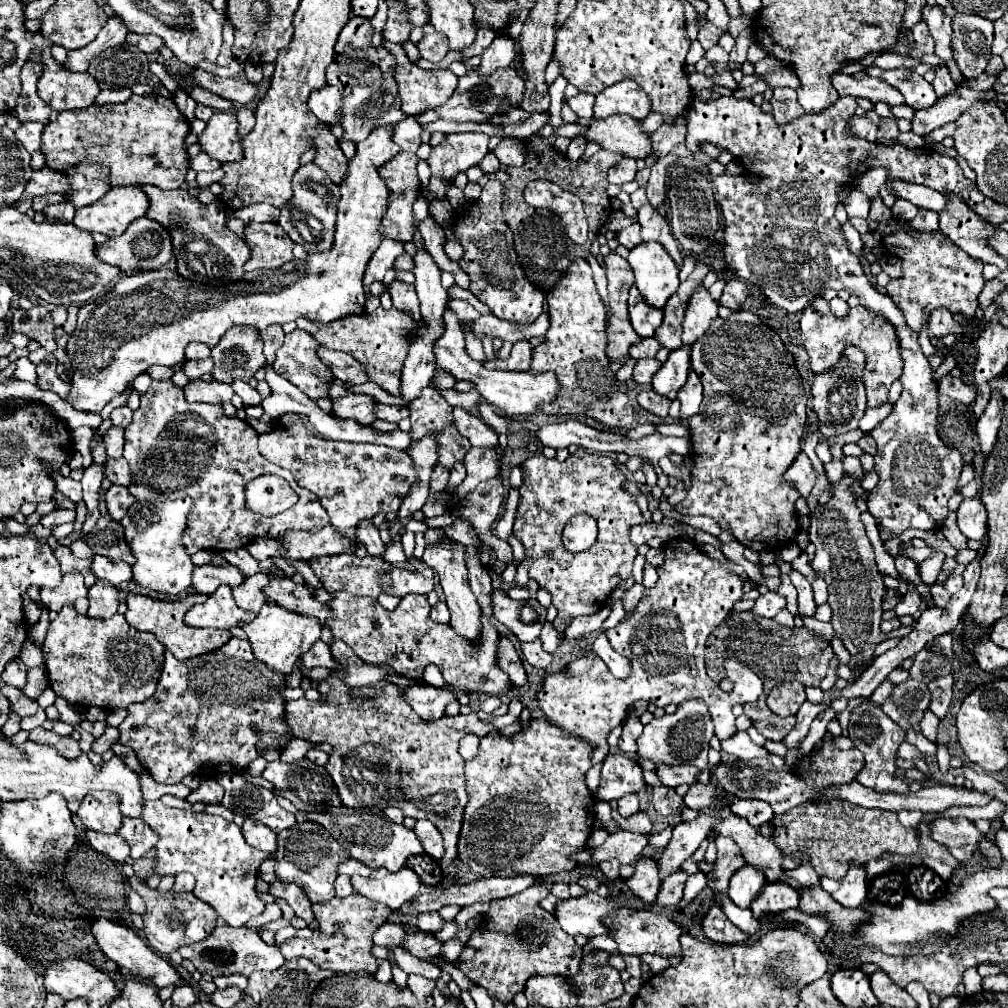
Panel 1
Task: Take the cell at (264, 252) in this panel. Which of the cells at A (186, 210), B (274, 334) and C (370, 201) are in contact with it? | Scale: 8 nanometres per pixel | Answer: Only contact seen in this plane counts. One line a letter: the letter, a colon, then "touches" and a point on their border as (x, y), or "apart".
A: touches (250, 253)
B: apart
C: touches (270, 268)

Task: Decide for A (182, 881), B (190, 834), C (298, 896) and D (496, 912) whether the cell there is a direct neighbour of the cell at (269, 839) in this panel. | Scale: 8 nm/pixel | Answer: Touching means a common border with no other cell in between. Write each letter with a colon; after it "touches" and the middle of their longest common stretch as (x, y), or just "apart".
A: apart
B: touches (251, 845)
C: apart
D: apart

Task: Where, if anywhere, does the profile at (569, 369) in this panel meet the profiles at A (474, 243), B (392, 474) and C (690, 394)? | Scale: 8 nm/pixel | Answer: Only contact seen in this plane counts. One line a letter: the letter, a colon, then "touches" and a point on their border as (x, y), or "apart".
A: touches (545, 302)
B: apart
C: apart

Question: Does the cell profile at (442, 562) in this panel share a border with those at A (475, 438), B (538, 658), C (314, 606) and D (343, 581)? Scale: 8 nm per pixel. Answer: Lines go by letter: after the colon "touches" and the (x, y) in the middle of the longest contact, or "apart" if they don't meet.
A: apart
B: apart
C: apart
D: touches (432, 570)

